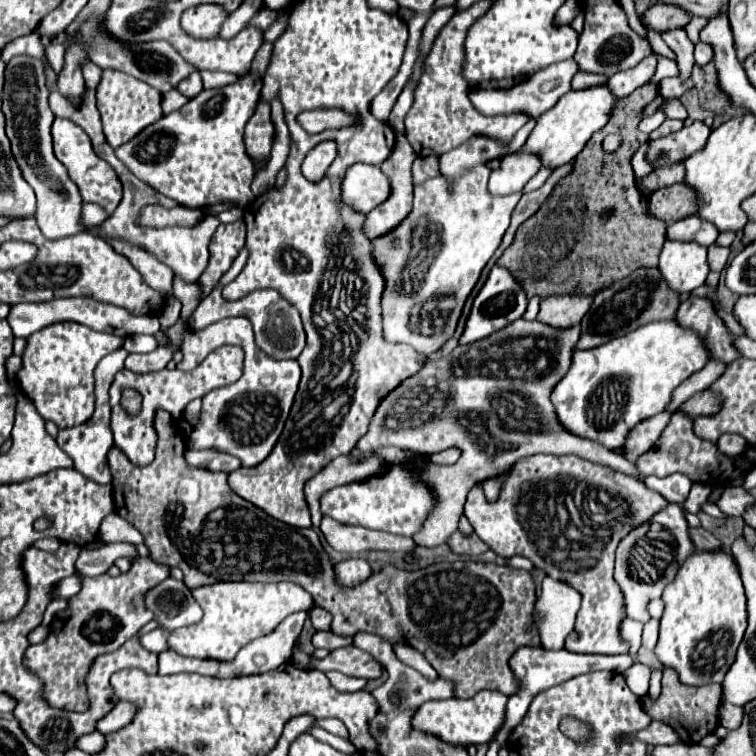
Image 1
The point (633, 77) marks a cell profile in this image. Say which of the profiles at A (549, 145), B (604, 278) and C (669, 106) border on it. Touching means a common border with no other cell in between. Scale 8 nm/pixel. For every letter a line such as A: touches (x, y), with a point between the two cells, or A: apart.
A: touches (611, 92)
B: touches (633, 90)
C: apart

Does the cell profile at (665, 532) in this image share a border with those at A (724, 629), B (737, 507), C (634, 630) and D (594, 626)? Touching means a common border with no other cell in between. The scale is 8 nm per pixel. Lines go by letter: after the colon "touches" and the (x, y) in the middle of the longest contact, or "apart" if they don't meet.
A: touches (676, 572)
B: apart
C: touches (634, 619)
D: touches (615, 556)

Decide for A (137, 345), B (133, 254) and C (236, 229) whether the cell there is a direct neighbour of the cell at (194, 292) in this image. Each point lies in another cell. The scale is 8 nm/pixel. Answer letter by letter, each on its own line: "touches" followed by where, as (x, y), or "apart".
A: apart
B: touches (172, 286)
C: touches (200, 286)

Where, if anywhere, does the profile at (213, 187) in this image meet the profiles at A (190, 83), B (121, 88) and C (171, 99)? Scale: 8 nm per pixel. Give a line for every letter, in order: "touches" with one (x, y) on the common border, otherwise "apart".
A: touches (196, 95)
B: touches (139, 132)
C: touches (177, 108)

